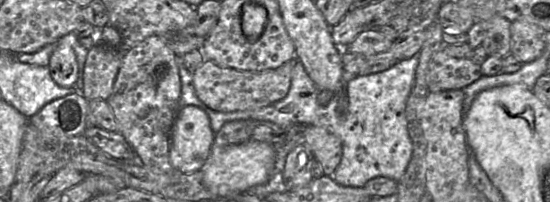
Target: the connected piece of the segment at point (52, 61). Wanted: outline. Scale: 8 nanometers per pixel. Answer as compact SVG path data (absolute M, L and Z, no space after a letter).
M59 43L50 56L48 68L58 85L72 87L78 78L78 61L72 47Z

